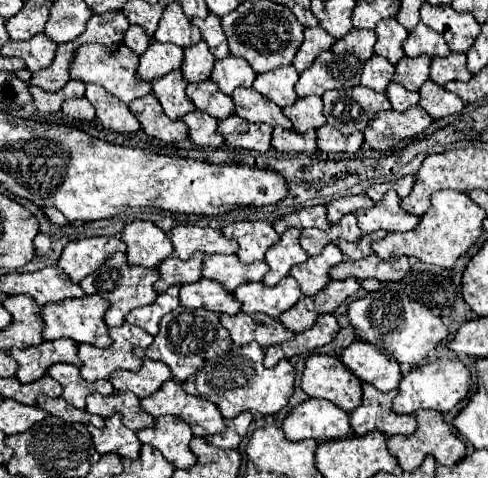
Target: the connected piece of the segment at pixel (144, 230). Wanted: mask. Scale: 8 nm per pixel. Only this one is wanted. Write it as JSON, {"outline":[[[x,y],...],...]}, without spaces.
{"outline":[[[134,220],[126,224],[120,240],[128,246],[128,264],[156,268],[164,258],[172,254],[172,244],[168,236],[148,220]]]}

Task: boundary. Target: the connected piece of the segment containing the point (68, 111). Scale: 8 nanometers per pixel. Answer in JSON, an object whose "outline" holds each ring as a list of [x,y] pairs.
{"outline":[[[76,98],[76,100],[66,100],[62,104],[62,112],[70,118],[80,118],[80,120],[94,120],[94,106],[86,98]]]}

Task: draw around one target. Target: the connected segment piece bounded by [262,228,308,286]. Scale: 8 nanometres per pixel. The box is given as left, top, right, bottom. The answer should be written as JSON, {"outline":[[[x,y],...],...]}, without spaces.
{"outline":[[[288,228],[282,236],[280,242],[270,246],[270,250],[266,252],[266,264],[270,266],[270,272],[262,278],[262,284],[266,286],[274,286],[278,284],[284,276],[288,276],[290,268],[304,262],[308,258],[308,254],[300,248],[300,230],[298,228]]]}

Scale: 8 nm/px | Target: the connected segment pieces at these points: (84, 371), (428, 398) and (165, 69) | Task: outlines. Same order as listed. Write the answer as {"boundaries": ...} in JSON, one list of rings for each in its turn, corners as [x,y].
{"boundaries":[[[[124,322],[118,328],[110,328],[112,346],[96,348],[90,344],[78,346],[78,358],[82,360],[80,376],[88,382],[108,378],[114,370],[136,370],[142,360],[134,356],[134,348],[148,348],[152,344],[152,336],[134,324]]],[[[436,360],[434,364],[422,364],[410,370],[406,376],[402,376],[400,386],[398,386],[398,396],[394,398],[392,410],[396,414],[414,414],[420,408],[436,410],[446,414],[452,410],[456,404],[460,404],[472,384],[470,370],[460,362],[460,360]]],[[[152,42],[148,50],[140,56],[138,76],[142,80],[156,80],[172,70],[178,70],[182,66],[182,48],[176,44],[162,44]]]]}

